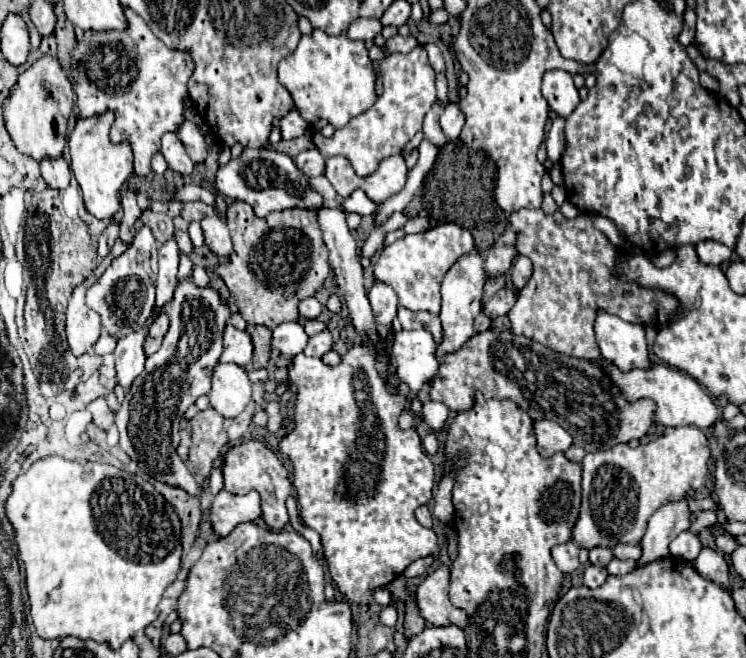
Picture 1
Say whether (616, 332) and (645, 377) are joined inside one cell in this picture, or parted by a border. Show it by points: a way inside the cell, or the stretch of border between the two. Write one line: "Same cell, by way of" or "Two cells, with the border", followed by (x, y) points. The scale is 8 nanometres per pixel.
Two cells, with the border (601, 355), (606, 360), (613, 362), (624, 372), (629, 372), (634, 368), (647, 368), (647, 365), (650, 365), (651, 362)

